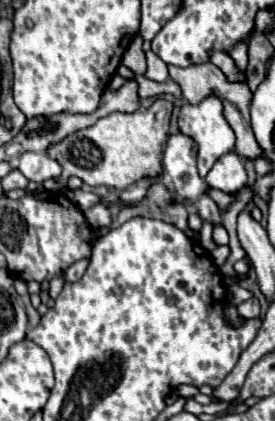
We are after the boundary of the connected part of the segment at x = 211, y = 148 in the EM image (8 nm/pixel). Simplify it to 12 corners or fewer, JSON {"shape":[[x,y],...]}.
{"shape":[[216,96],[184,104],[180,132],[198,142],[204,178],[234,150],[234,132]]}

